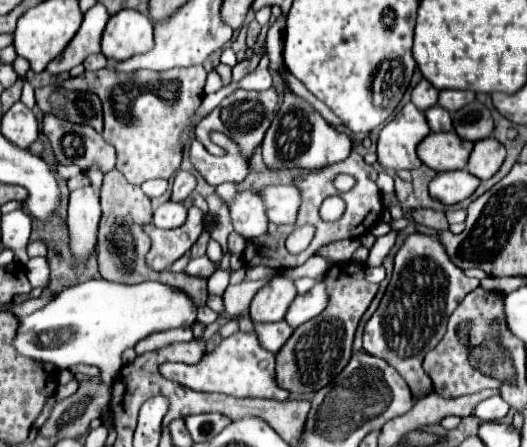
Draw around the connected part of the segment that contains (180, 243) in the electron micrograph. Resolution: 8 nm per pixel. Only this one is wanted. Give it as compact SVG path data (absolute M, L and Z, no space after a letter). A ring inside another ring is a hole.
M190 207L186 223L178 229L154 229L156 235L152 235L152 225L145 225L145 232L152 239L152 249L146 255L146 263L150 265L150 269L164 271L176 259L186 255L200 237L200 233L204 231L202 217L204 215L198 207Z

